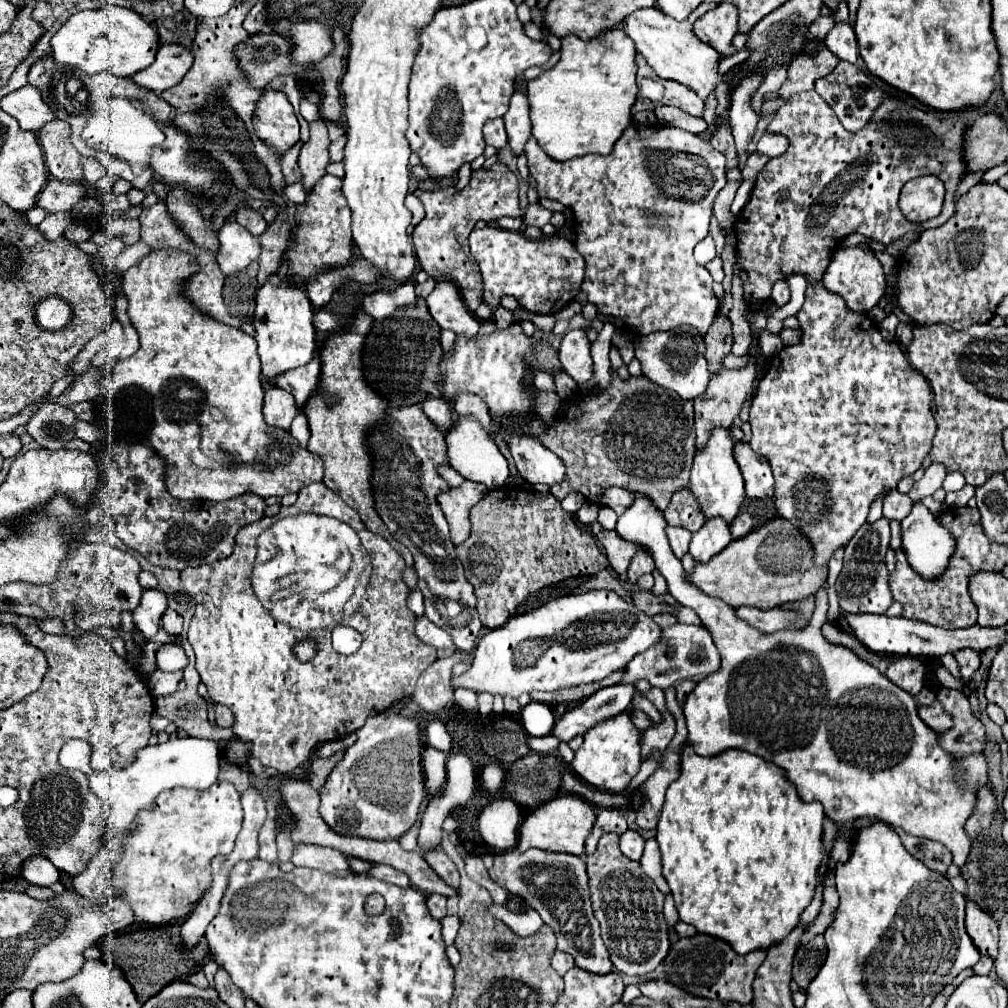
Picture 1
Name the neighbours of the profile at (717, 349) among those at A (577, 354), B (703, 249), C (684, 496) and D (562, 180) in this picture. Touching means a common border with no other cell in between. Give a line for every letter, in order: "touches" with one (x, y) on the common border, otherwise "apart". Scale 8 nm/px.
A: apart
B: apart
C: apart
D: touches (711, 323)

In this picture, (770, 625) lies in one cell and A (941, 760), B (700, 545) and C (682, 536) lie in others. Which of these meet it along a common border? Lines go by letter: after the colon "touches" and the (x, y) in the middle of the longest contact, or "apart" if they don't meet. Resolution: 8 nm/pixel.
A: touches (757, 628)
B: apart
C: apart

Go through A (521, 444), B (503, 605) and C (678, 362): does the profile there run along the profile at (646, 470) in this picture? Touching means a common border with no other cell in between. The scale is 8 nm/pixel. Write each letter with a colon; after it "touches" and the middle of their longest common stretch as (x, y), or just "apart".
A: touches (558, 457)
B: touches (554, 496)
C: touches (666, 388)

